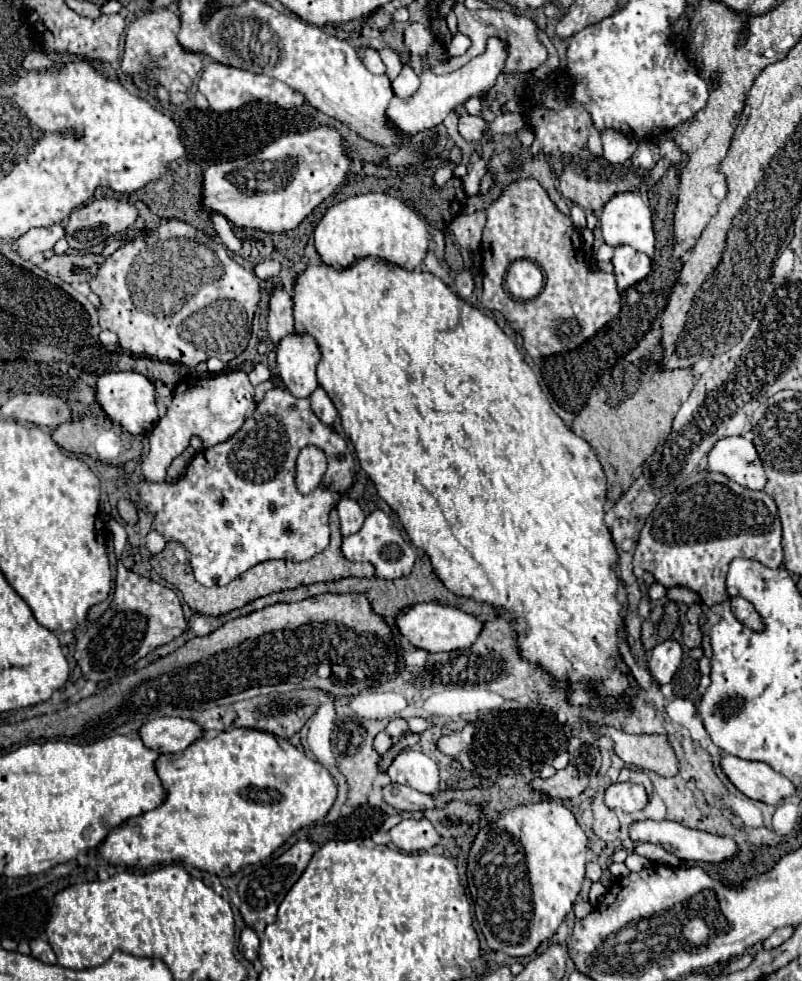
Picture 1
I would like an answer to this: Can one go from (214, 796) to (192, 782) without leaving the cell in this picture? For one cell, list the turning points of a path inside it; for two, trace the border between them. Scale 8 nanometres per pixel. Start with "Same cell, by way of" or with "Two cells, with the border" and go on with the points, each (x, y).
Same cell, by way of (206, 788)

